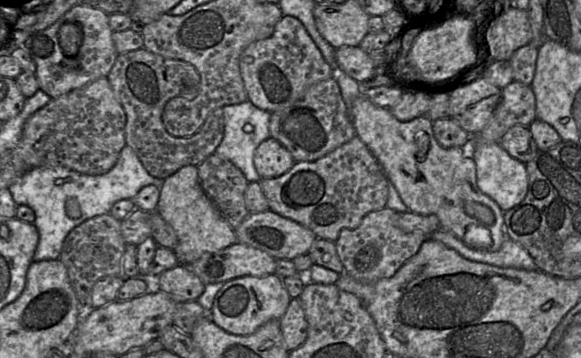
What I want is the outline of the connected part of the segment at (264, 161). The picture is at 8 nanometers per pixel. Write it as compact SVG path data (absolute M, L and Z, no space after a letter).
M276 139L261 142L253 155L253 164L261 178L277 178L288 172L295 161L291 153Z

